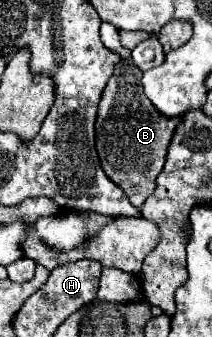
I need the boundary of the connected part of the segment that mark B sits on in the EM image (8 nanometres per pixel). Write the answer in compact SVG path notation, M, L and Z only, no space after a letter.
M122 59L108 81L96 119L96 149L104 173L128 195L134 207L140 207L154 191L156 177L164 167L166 149L181 118L166 119L156 113L140 87L140 71L132 59Z

